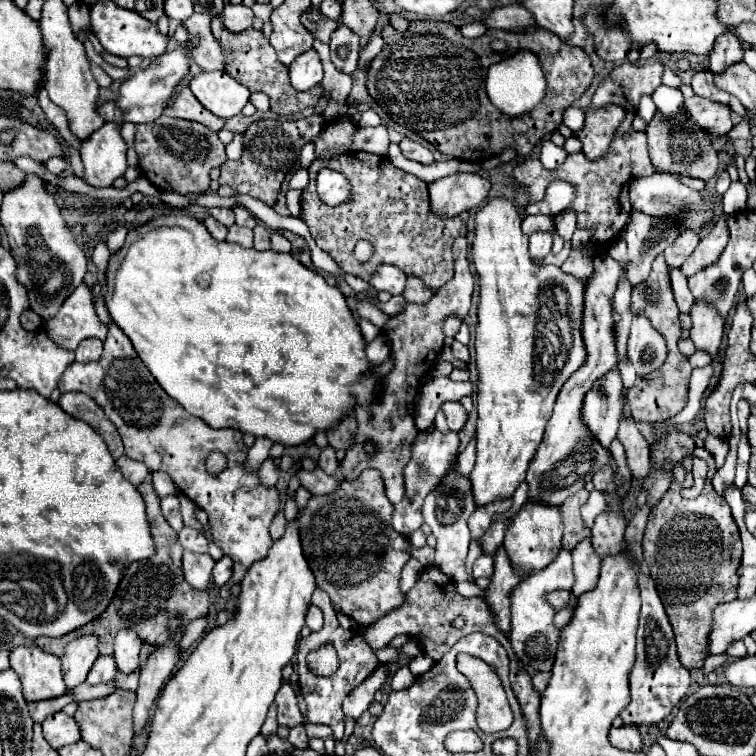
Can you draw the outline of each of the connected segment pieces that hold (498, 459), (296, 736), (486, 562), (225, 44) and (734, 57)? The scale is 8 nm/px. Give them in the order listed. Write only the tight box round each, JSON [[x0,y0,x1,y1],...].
[[470,198,586,506],[288,726,308,750],[474,554,492,578],[212,16,322,116],[710,32,744,74]]

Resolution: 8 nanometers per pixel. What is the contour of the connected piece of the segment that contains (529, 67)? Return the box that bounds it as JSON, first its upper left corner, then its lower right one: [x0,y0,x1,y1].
[486,52,546,118]

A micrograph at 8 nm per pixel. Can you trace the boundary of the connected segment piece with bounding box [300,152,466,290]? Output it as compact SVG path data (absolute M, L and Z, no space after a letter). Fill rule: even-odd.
M352 152L352 154L344 154L340 158L332 158L332 160L314 160L308 174L310 174L310 184L302 192L300 218L308 224L316 244L334 258L334 262L340 266L342 272L368 280L372 274L372 268L376 268L380 264L394 264L404 274L420 276L426 282L426 286L434 288L434 290L440 288L442 284L446 284L454 276L452 242L458 236L466 236L466 224L458 216L456 218L438 218L432 214L426 182L396 168L386 156L376 156L376 154L368 154L368 152ZM322 168L332 168L336 172L342 172L348 178L348 182L352 184L352 200L348 204L324 206L324 202L318 198L316 176ZM358 240L368 240L374 248L374 254L368 262L358 262L354 258L354 246Z

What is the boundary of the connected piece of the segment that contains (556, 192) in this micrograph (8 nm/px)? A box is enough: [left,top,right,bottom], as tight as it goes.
[526,182,574,216]

